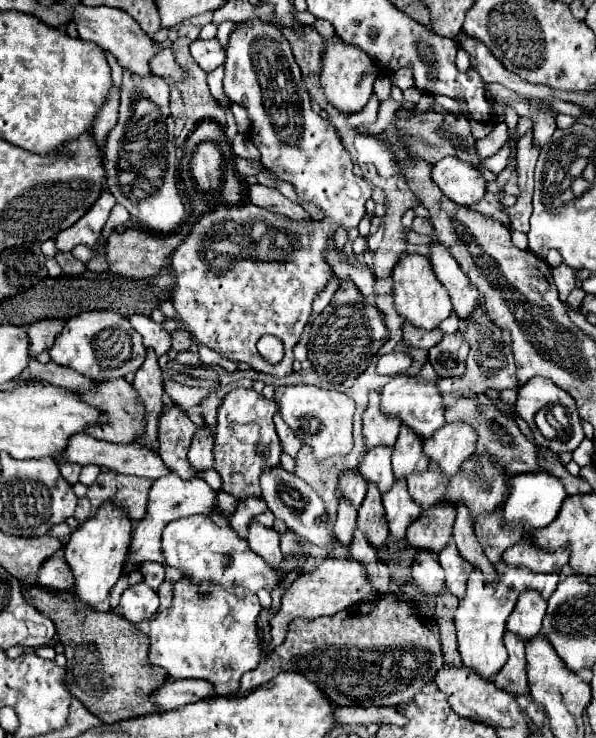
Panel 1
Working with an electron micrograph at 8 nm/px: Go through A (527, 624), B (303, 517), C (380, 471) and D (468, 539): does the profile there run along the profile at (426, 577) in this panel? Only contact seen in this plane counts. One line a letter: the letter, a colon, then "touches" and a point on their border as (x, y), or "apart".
A: apart
B: apart
C: apart
D: apart

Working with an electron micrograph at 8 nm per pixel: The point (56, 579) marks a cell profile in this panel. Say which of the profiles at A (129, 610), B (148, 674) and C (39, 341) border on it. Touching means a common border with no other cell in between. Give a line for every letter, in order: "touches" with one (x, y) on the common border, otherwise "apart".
A: apart
B: touches (51, 589)
C: apart

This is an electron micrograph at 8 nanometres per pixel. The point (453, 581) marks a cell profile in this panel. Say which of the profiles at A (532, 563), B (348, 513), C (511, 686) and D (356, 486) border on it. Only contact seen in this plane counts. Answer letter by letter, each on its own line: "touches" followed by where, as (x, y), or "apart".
A: apart
B: apart
C: apart
D: apart

